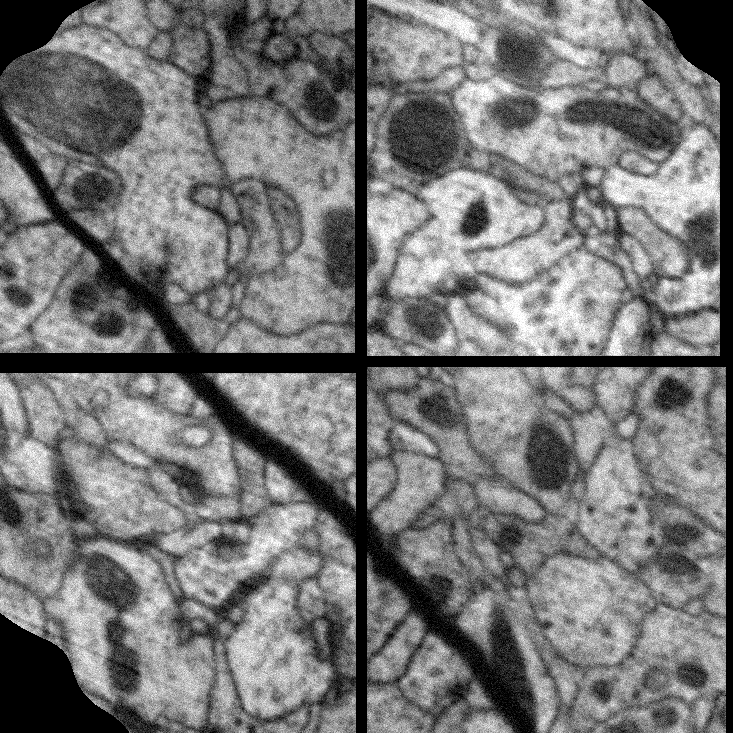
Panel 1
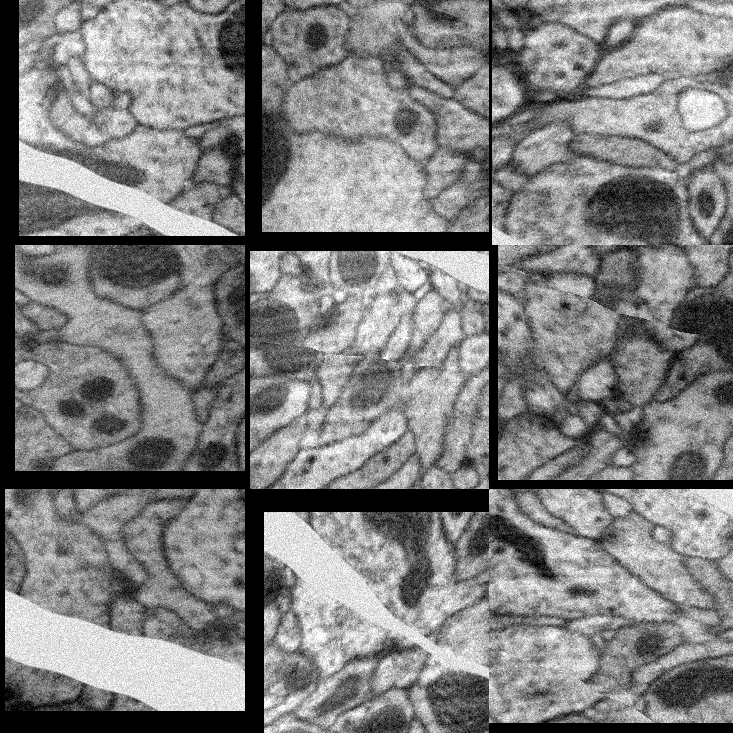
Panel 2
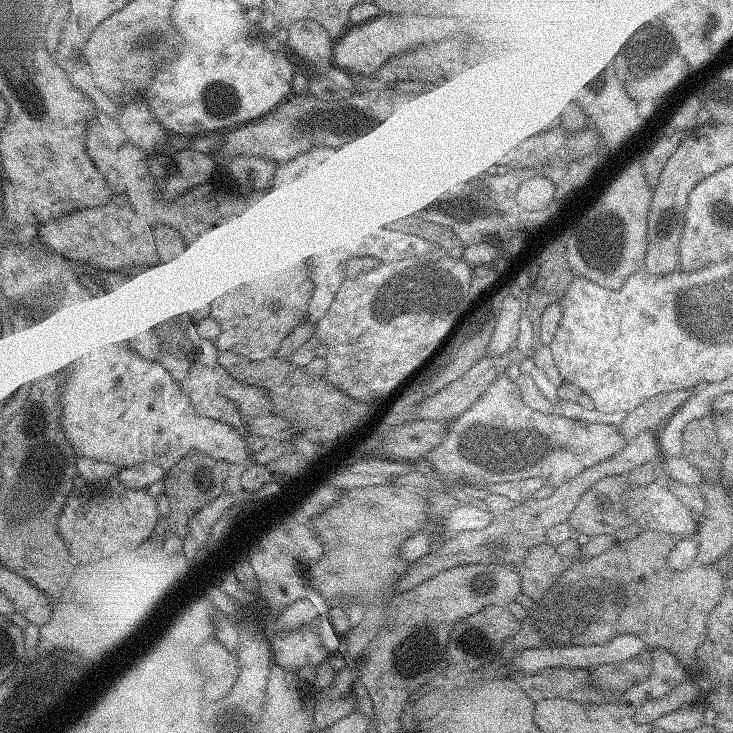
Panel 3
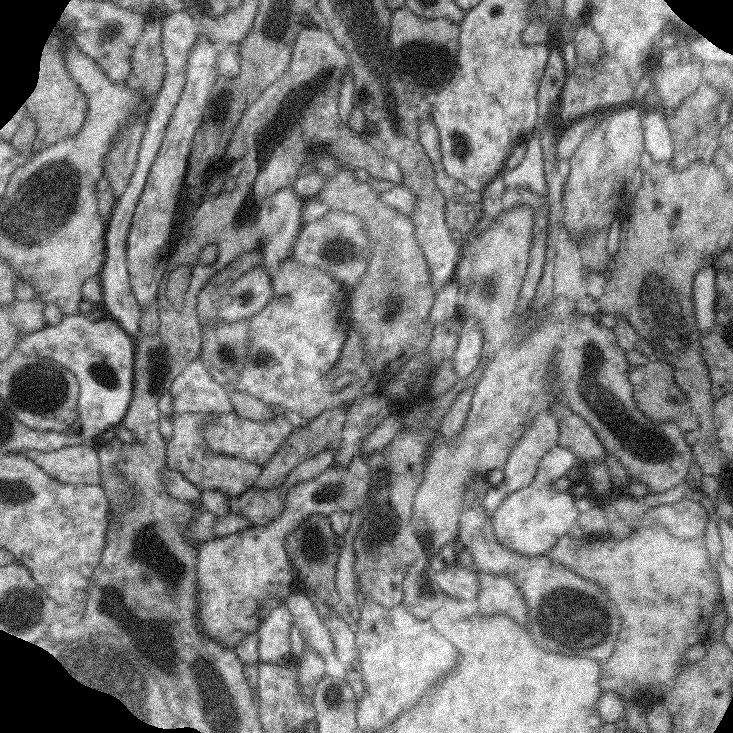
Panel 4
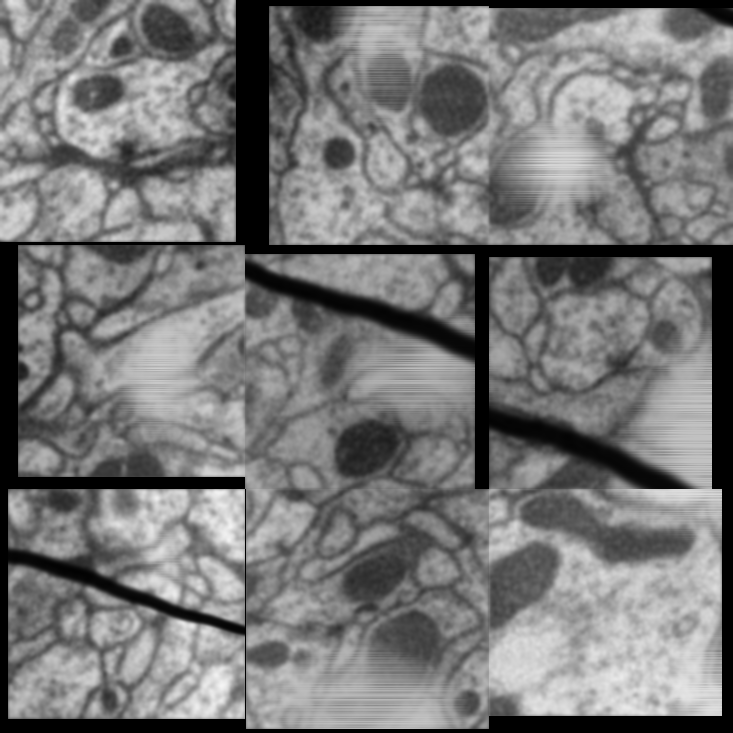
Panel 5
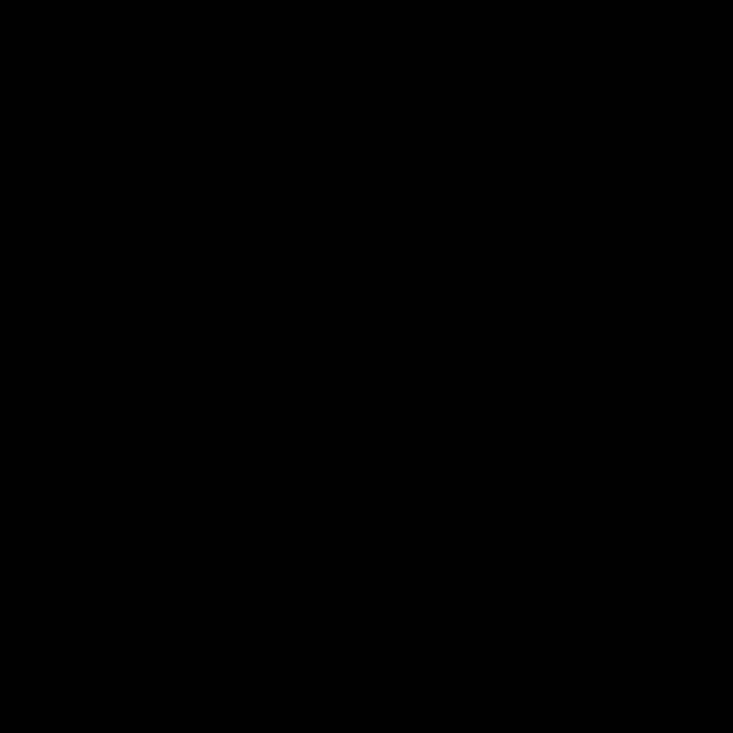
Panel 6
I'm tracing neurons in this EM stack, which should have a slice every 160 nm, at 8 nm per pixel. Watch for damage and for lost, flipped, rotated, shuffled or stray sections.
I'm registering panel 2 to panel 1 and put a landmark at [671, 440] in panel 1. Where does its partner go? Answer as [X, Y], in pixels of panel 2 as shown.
[367, 117]

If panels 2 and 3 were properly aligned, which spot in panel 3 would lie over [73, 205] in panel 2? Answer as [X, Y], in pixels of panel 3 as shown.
[541, 451]

